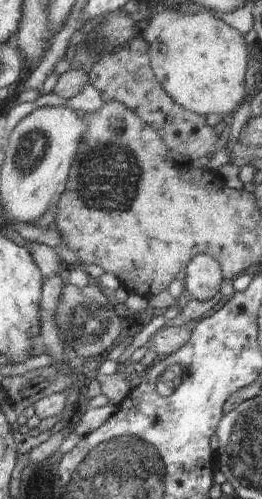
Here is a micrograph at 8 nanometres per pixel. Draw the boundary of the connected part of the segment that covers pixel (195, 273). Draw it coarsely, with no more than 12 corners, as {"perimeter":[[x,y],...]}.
{"perimeter":[[197,254],[185,269],[186,298],[207,301],[220,292],[221,266]]}

